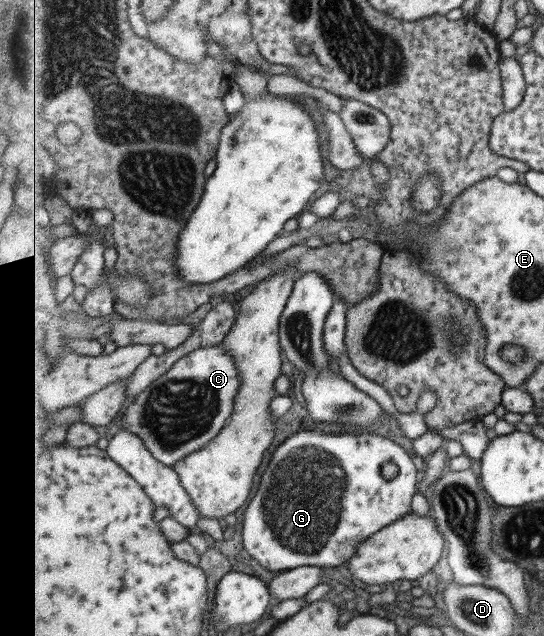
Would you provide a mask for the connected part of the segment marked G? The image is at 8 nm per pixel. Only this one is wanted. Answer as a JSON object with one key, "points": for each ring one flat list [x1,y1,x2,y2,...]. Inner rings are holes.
{"points":[[302,429,302,432,290,435,273,452,273,457,261,477,261,483,259,484,257,493,243,512,243,527,241,531,243,546,254,559,259,561,261,566,264,566,270,571,282,570,285,572,303,566,338,566,338,564,342,564,342,562,348,562,349,558,352,558,357,548,366,539,370,539,376,532,382,531,383,528,390,527,392,523,411,514,412,498,414,498,414,494,418,492,418,470,416,470,416,468,417,466,414,466,414,462,412,462,412,456,410,456,402,446,396,444,395,440,390,440,390,438,385,438,382,435,373,432,349,434],[390,460,394,460,394,464,400,466,400,474,398,474,398,478,392,480,392,482,388,482,388,480,382,476,382,466,384,466,386,462,390,462]]}

